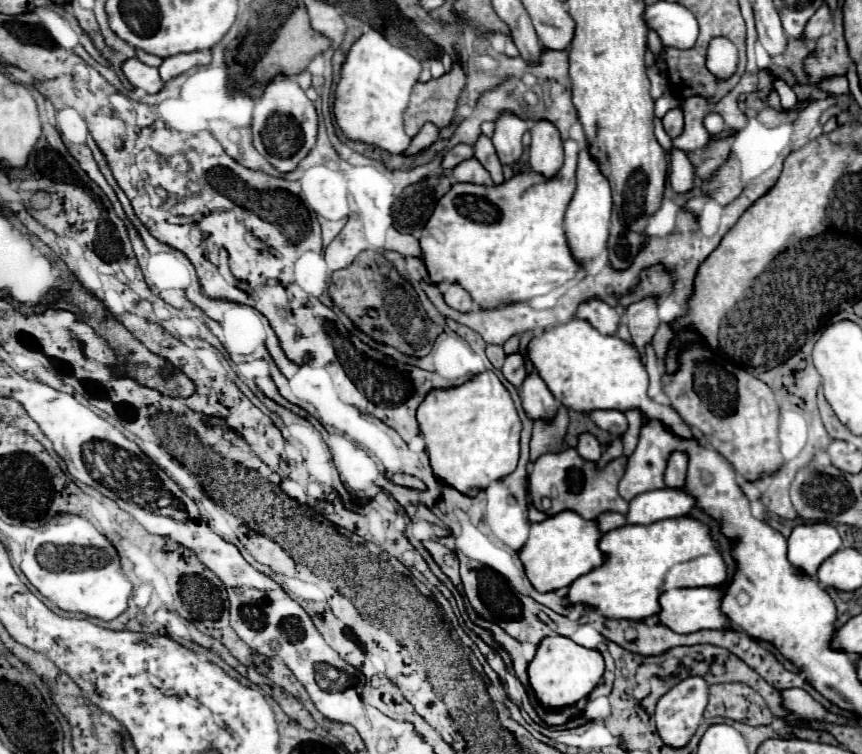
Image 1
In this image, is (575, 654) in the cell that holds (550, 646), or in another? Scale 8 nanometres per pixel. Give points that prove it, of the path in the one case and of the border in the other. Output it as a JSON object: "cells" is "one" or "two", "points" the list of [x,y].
{"cells":"one","points":[[563,647]]}

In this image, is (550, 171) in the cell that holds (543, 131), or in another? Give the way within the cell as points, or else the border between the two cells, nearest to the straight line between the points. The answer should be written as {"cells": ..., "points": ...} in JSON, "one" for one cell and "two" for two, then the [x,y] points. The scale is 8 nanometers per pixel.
{"cells":"one","points":[[550,151]]}

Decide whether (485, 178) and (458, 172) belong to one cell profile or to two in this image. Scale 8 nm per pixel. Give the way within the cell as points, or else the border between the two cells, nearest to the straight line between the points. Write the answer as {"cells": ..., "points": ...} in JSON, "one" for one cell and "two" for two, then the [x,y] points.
{"cells":"one","points":[[470,167]]}

